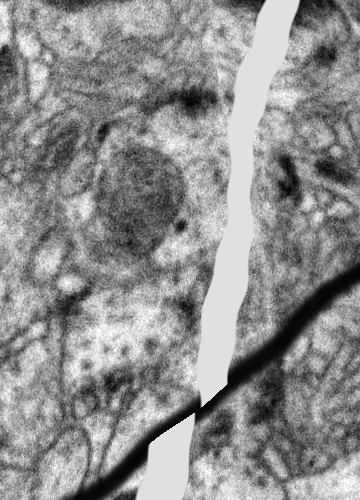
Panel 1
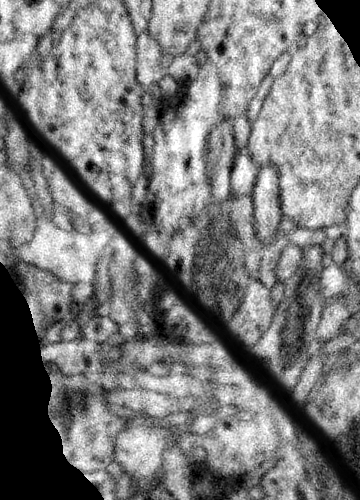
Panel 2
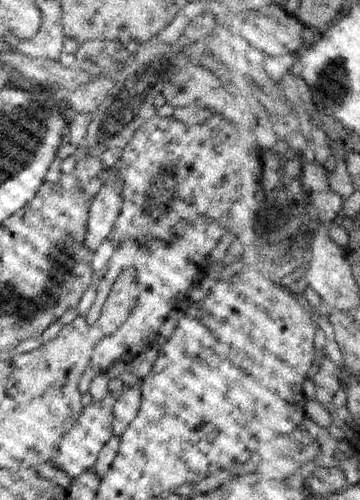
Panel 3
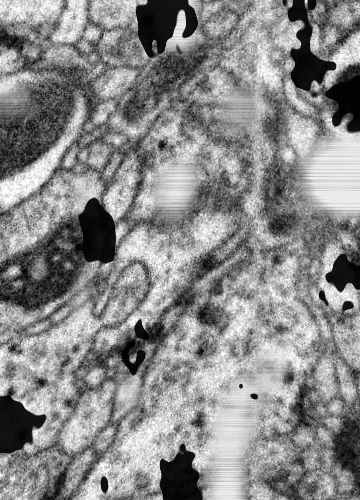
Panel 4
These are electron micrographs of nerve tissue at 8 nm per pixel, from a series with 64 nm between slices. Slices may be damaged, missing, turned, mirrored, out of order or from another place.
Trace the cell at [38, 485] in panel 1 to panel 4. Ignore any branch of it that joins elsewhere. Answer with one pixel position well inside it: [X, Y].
[94, 412]

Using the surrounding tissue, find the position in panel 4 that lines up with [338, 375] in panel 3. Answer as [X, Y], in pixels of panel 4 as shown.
[337, 382]

